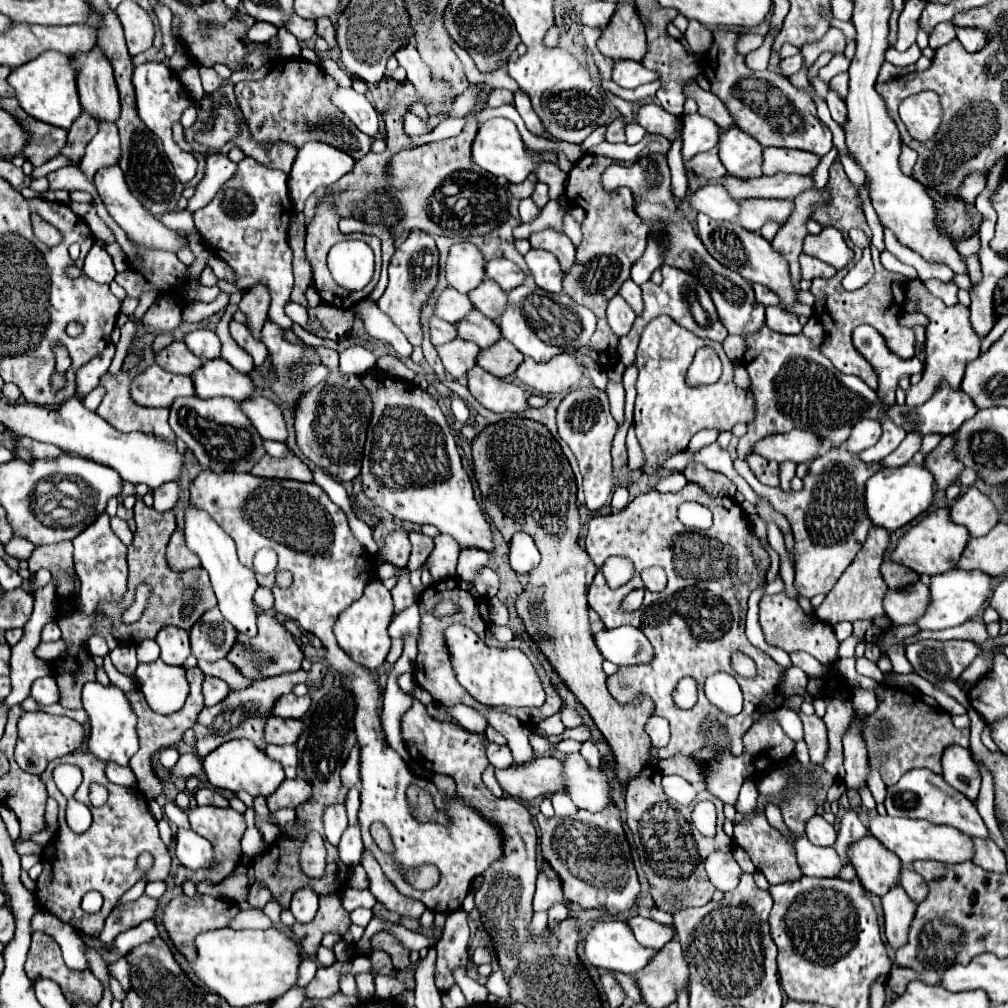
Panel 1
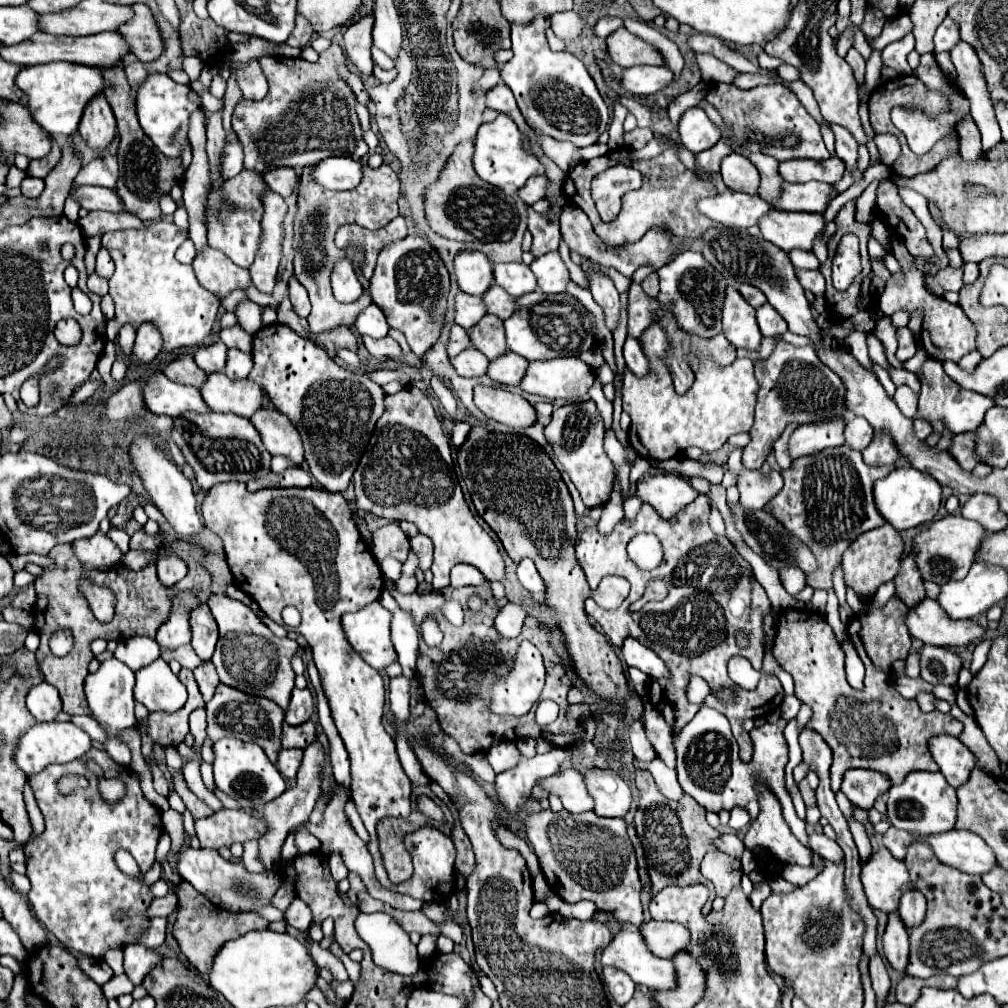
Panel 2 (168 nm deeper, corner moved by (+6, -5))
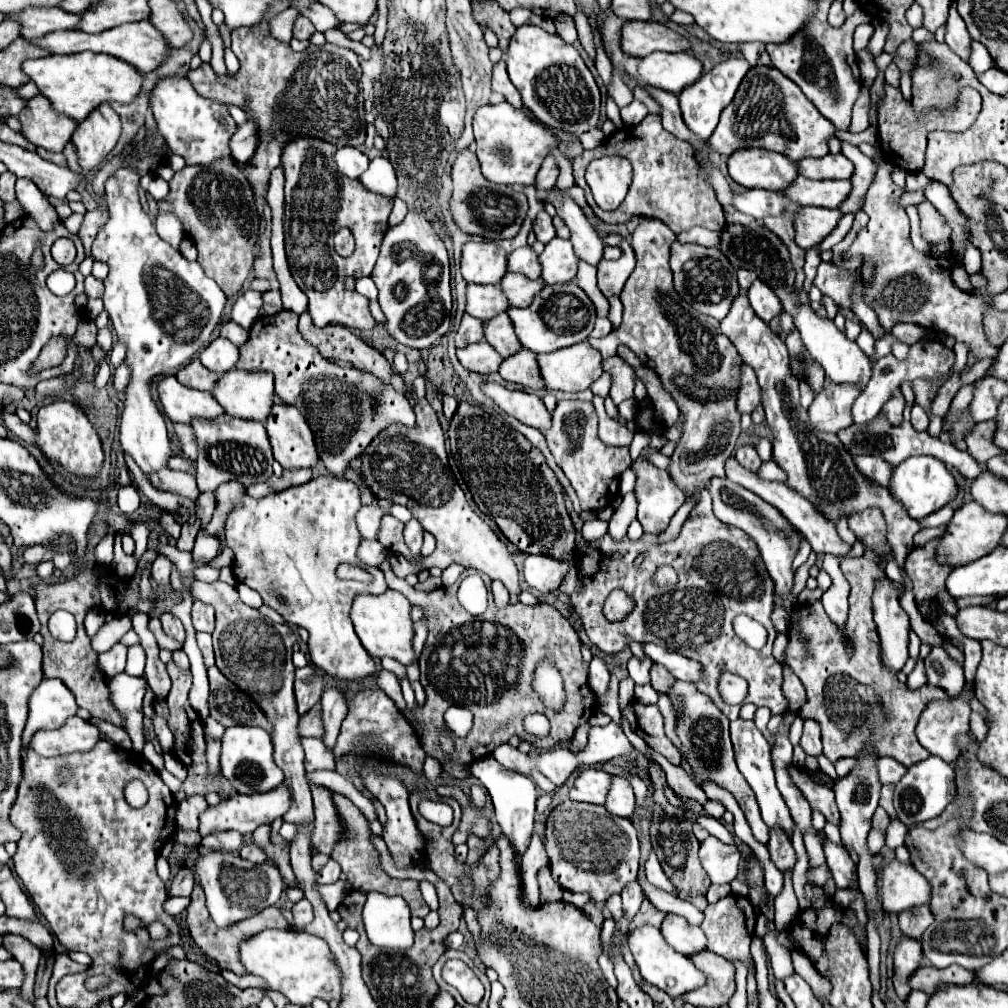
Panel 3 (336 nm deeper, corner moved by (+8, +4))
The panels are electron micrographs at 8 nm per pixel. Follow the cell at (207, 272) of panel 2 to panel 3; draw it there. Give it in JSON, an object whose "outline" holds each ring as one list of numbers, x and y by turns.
{"outline":[[222,160,210,166,184,166,180,172,172,176,168,184,170,184,170,192,166,198,158,200,158,214,174,214,182,222,184,232,190,236,190,240,194,242,198,250,198,264,202,266,206,276,216,280,216,284,224,290,226,296,236,296,242,290,244,280,252,272,252,264,256,258,254,246,256,246,256,238,258,238,260,222,262,222,254,204,252,186,246,180,244,172,238,170,234,162]]}

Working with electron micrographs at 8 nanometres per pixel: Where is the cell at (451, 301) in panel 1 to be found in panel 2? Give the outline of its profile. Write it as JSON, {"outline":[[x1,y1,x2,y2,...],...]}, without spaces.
{"outline":[[458,293,456,301,454,301,454,307,456,307,454,323,464,327,464,329,470,329,472,325,476,325,486,315,486,307,484,307,482,299,474,297,474,295]]}

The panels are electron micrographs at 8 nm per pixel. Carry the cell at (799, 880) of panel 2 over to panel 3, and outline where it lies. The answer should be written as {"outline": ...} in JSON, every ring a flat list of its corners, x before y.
{"outline":[[792,871,784,874,782,892,774,899,774,923,778,930,787,928,799,913,798,900,792,886]]}

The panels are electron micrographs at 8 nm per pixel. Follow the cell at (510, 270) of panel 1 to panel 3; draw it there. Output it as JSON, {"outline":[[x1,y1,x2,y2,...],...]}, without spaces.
{"outline":[[524,246,524,248,514,250,508,256,508,270,526,274,528,278,538,278,542,272,542,266,538,262,538,254,530,246]]}

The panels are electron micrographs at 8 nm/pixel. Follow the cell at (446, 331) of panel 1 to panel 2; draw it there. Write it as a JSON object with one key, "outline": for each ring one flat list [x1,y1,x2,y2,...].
{"outline":[[452,325,450,327,450,337,448,337,448,345,446,345,446,351,450,357,458,355,460,351,468,349,470,347,470,339,468,339,468,331,458,327,458,325]]}

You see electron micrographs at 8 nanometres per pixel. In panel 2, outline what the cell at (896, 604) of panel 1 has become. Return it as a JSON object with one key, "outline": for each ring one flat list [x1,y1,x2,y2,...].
{"outline":[[924,597,916,607,906,613,906,627,910,635,920,639,922,643,932,643,940,647,960,647,970,645,974,639,982,639,984,629,974,621,952,623,944,609,930,599]]}

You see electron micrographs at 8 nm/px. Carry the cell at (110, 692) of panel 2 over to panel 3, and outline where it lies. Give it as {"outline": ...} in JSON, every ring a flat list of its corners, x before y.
{"outline":[[118,642,118,644,114,644,108,652,100,654,98,666,100,666,100,670,106,674,106,678,112,678,112,676,124,672,126,652,128,652,128,646,124,646,124,644]]}

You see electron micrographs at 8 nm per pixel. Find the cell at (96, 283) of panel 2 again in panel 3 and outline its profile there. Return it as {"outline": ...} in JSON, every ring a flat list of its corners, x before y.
{"outline":[[88,276,86,278,86,290,84,290,84,294,88,298,102,298,102,294,104,294,104,282,96,280,94,276]]}

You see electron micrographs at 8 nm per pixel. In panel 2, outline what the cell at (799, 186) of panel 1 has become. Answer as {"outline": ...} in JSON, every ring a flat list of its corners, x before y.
{"outline":[[820,181,782,183,782,193,774,201,774,205,784,211,824,213,832,197,834,197,834,191,828,183,820,183]]}

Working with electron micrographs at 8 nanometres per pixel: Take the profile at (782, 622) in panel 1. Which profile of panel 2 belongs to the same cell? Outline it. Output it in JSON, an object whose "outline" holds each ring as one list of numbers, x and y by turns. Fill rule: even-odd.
{"outline":[[892,597,884,609,866,609,858,615,862,621,860,639,866,649,866,681,862,691,854,691,844,673,844,653,836,653,836,639,822,615,802,615,802,619,784,621,784,611,778,617,772,655,794,677,796,697,812,707,812,717,806,727,818,731,834,753,830,767,832,791,838,793,842,775,848,769,864,767,886,775,892,785,904,781,910,771,938,771,936,761,928,751,928,741,934,735,958,737,964,725,952,715,940,711,922,713,916,699,904,699,890,683,890,665,896,659,906,659,910,651,910,633,904,627,904,611,908,607],[842,739,864,739,868,755,854,755]]}

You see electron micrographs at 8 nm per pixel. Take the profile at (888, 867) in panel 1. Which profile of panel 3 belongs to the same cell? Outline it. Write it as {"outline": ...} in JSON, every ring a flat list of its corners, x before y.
{"outline":[[892,860,880,870,878,880,882,908,886,912,904,912,922,904,930,904,930,882,914,870,912,864]]}

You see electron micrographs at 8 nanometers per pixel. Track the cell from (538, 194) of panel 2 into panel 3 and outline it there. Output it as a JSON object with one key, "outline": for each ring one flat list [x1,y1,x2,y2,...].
{"outline":[[548,154,546,160,544,160,544,164,542,164,542,168,540,168,540,172,538,172,538,184,536,184,536,188,538,190,550,190,550,188,554,188,558,172,560,172,560,168,556,164,556,158,552,154]]}

